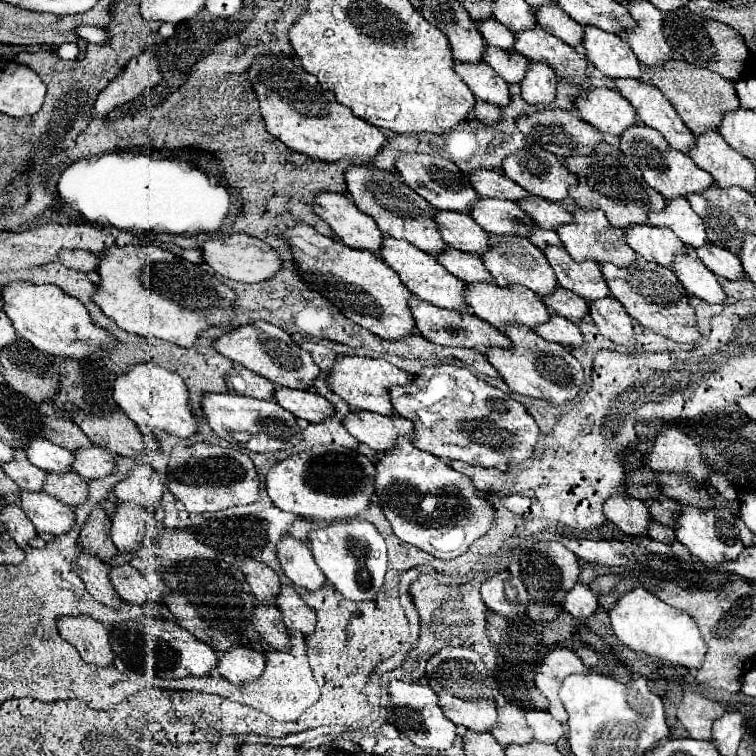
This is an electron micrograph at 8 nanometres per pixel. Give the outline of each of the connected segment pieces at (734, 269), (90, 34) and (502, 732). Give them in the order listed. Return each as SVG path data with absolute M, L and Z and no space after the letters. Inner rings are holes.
M706 243L704 247L696 249L698 259L718 277L724 277L728 281L738 281L744 279L744 271L742 271L742 263L738 259L738 255L722 249L722 247L714 247L710 243Z
M84 25L84 27L78 27L76 33L78 33L82 39L86 39L88 43L98 43L98 45L108 43L106 31L100 29L100 27L86 27L86 25Z
M512 703L498 707L498 727L492 731L492 735L504 747L508 747L510 743L518 743L518 745L532 743L532 739L534 739L528 723L524 719L524 713Z

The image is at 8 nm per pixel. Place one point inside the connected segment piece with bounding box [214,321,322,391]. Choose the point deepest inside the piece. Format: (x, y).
(265, 349)

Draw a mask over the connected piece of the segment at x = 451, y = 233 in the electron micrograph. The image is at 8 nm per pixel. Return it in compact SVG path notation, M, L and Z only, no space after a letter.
M436 211L438 215L434 215L440 231L442 231L442 239L464 253L474 253L474 255L482 255L484 249L490 247L490 233L482 231L482 227L478 227L478 223L474 223L474 219L468 213L456 213L456 211Z

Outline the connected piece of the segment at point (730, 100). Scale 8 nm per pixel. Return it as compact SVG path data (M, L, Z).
M678 55L674 57L674 61L666 63L664 67L658 67L658 69L644 67L644 71L648 73L650 81L662 91L662 95L672 103L672 107L676 109L680 119L686 123L686 127L694 135L704 135L706 131L716 131L718 123L722 121L722 115L726 111L738 111L738 107L740 107L732 81L728 81L708 69L690 65L688 61L680 59Z

